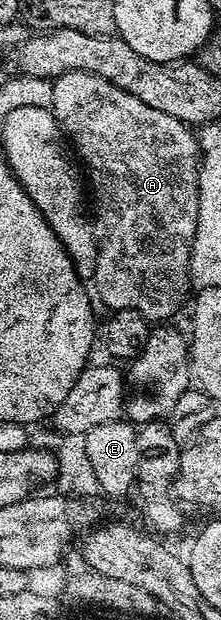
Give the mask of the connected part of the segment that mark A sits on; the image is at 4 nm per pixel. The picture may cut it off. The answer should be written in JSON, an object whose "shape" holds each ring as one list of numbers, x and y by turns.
{"shape":[[66,72,63,76,54,77,53,83,51,84,53,98,50,109,54,112,55,117,59,119,60,125,69,137,70,143,73,145,74,151,77,153,79,151,78,159,82,161,85,165,87,163,87,168,91,171,91,180,89,176,89,184,95,187,95,200,93,196,93,223,95,225,95,236,99,240,99,253,97,254,97,266,95,267,95,274,93,277,93,283,95,283,95,288,99,291,99,300,101,303,107,307,107,310,111,312,120,312,121,310,137,310,141,313,142,316,147,317,148,320,152,322,167,322,170,321,170,316,174,314,175,311,178,310,179,307,182,306,183,303,188,303,189,293,193,288,193,281,191,278,191,251,193,250,193,242,195,241,195,235,197,234,197,218,199,217,199,166,201,163,201,149,199,146,199,138,198,135,188,125,181,123,177,118,173,118,169,114,165,114,161,110,153,110,153,106,149,106,145,102,141,102,141,98,137,98,133,94,129,94,125,90,121,90,121,86,113,86,113,82,109,82,105,78,101,78,97,74,93,74,92,72]]}

